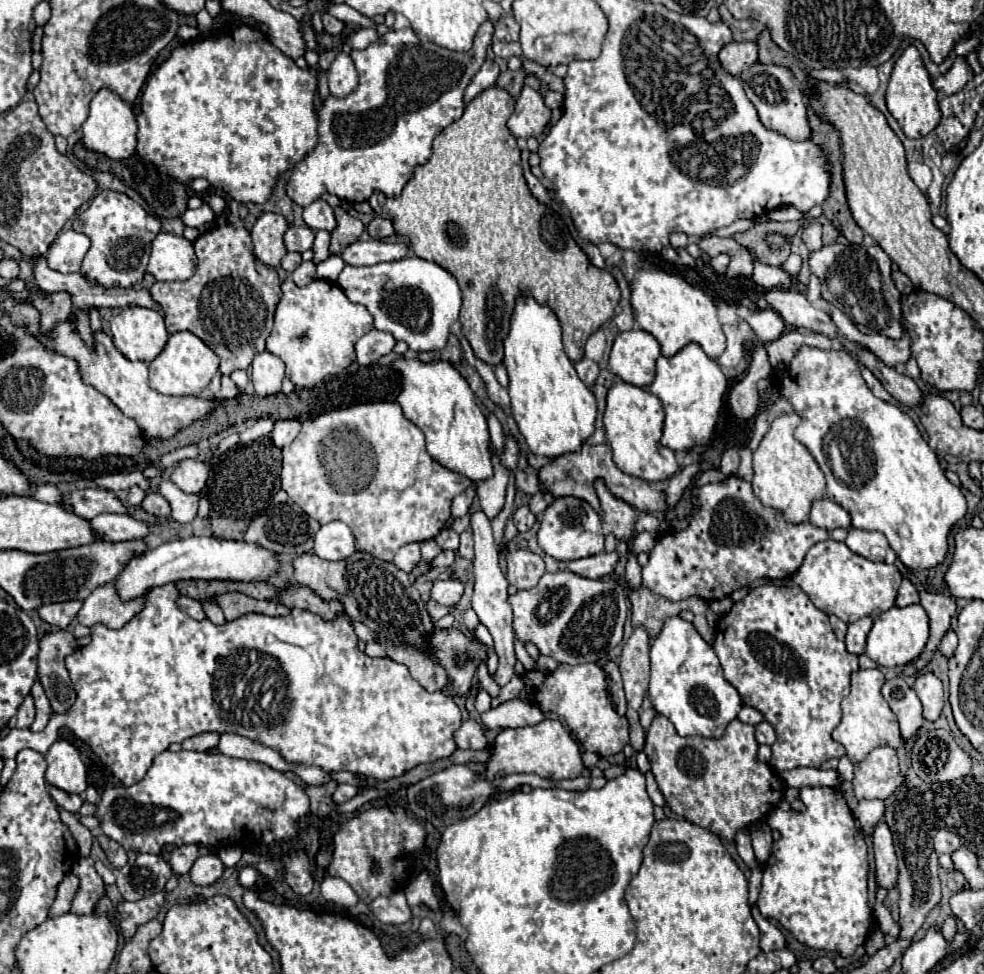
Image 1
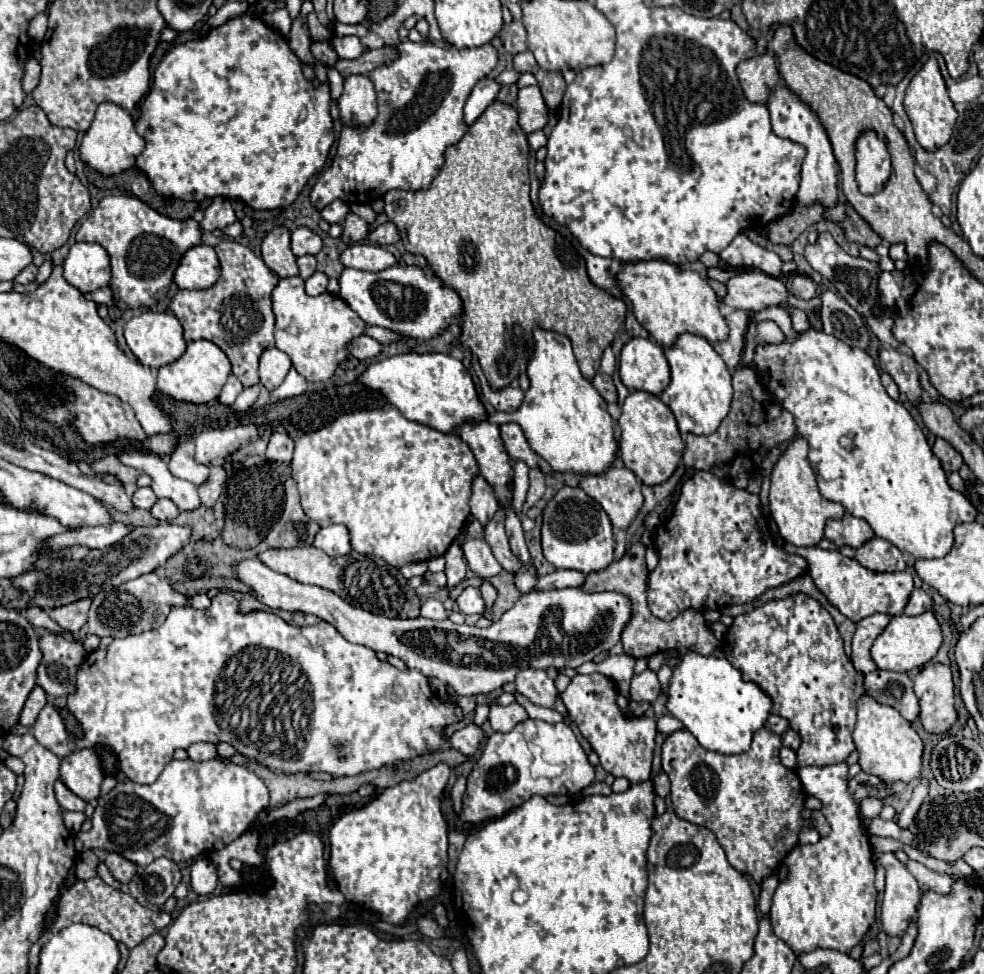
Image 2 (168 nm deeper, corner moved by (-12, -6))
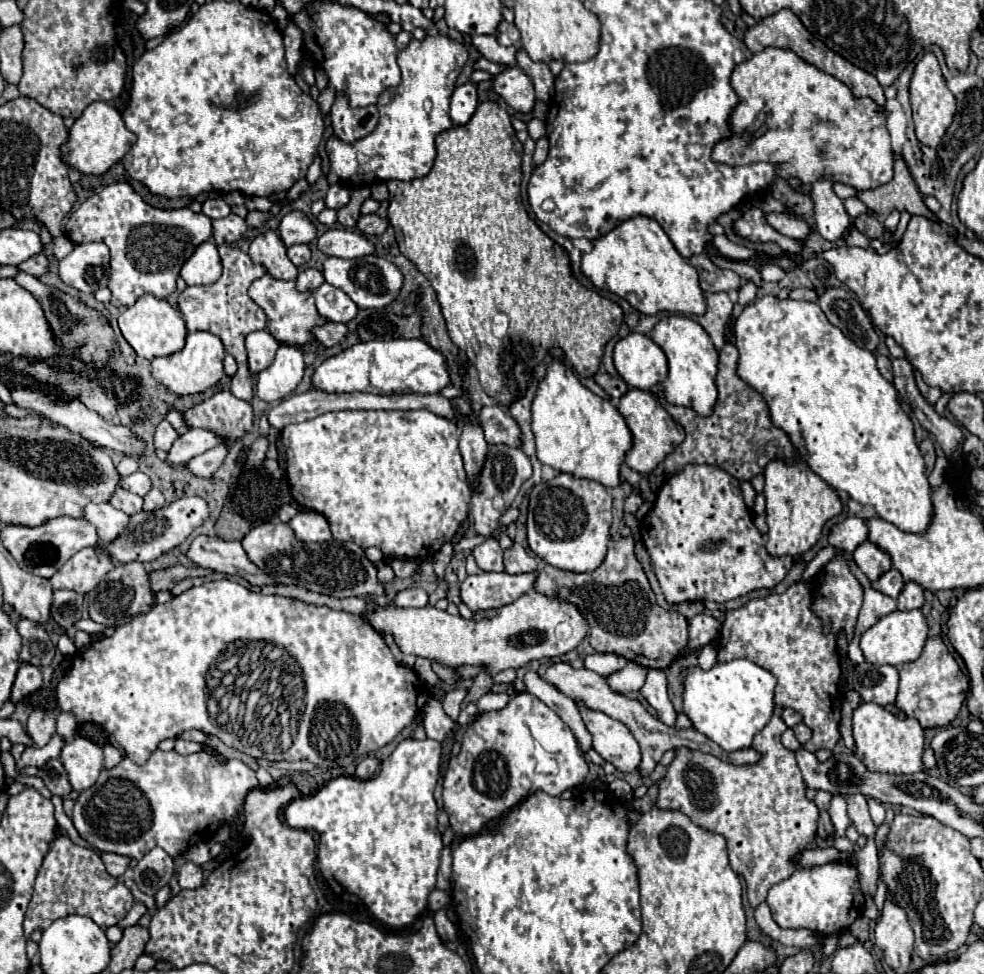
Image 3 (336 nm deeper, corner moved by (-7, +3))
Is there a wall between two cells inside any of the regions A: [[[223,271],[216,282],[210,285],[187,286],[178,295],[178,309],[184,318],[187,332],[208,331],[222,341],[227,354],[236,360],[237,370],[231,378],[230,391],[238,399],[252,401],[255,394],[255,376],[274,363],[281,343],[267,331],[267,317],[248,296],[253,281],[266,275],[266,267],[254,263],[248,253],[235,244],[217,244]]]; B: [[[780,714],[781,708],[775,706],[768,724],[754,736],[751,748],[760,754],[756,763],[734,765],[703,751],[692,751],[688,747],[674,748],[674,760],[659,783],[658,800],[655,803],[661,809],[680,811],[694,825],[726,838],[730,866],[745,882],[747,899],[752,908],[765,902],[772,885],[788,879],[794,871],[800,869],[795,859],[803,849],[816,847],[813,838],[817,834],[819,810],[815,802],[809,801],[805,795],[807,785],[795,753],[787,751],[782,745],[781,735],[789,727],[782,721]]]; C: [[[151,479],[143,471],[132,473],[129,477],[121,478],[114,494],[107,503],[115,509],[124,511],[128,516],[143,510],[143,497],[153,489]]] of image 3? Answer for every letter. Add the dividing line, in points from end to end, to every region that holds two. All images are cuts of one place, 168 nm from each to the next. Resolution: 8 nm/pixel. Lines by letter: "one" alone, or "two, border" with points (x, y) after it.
A: two, border (266, 330), (253, 330), (244, 340), (247, 367), (254, 376)
B: one
C: two, border (119, 486), (131, 492), (142, 497)

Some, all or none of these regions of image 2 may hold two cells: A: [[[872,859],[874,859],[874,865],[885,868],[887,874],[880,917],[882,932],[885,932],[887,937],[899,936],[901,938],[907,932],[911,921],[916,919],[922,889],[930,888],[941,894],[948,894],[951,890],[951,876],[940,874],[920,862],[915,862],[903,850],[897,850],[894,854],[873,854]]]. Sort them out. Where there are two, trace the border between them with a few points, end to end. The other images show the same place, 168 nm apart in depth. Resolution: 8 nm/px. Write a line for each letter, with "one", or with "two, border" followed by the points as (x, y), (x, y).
A: two, border (894, 854), (908, 871), (922, 888)

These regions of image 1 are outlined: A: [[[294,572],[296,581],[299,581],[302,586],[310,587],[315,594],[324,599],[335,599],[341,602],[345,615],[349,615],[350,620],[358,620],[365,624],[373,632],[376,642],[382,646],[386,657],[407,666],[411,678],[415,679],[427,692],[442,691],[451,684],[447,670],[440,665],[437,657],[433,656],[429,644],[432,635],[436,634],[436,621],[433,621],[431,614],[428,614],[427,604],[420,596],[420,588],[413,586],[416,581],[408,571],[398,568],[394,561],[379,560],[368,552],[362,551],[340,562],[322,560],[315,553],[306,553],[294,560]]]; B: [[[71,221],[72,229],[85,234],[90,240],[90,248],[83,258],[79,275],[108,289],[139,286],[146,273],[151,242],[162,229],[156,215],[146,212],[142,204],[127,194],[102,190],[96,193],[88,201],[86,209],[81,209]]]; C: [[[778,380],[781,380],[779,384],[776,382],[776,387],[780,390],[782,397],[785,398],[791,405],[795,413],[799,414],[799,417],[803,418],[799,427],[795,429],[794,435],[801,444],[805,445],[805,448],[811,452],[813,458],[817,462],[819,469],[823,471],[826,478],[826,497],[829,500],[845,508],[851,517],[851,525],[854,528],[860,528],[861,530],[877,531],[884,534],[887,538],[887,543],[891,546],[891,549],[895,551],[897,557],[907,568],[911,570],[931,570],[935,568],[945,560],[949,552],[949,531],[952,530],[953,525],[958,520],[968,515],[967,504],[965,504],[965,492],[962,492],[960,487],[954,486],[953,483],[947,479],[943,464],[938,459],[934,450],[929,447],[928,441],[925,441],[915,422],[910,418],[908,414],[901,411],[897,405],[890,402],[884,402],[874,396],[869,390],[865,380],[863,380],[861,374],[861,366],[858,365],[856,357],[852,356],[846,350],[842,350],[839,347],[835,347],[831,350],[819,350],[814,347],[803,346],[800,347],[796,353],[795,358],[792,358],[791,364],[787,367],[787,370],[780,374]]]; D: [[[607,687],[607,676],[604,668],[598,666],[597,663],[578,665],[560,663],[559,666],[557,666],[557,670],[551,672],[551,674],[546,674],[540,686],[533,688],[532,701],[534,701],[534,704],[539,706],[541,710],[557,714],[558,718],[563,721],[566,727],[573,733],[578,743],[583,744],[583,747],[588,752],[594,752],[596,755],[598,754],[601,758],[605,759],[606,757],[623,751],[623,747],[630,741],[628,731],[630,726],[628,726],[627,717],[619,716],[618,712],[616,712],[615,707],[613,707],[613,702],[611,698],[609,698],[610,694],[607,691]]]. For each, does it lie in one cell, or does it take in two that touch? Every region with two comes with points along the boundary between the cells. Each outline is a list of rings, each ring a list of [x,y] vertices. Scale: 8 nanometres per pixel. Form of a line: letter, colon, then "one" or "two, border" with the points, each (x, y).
A: one
B: one
C: one
D: one

